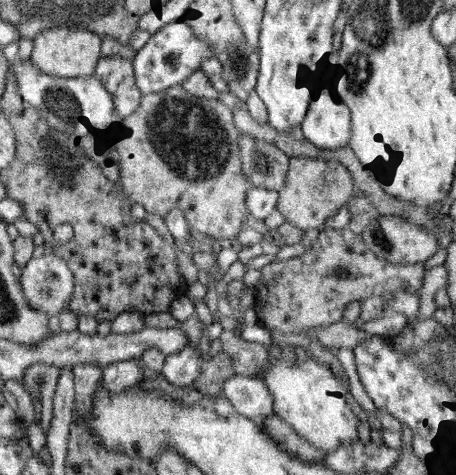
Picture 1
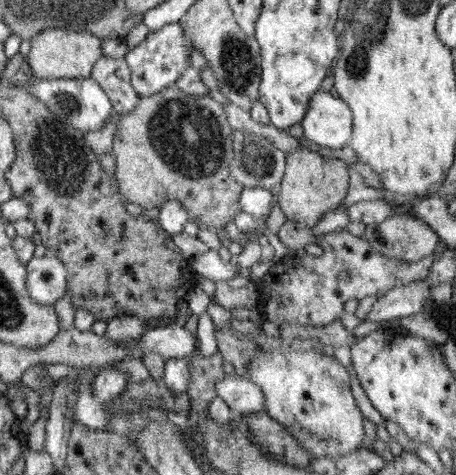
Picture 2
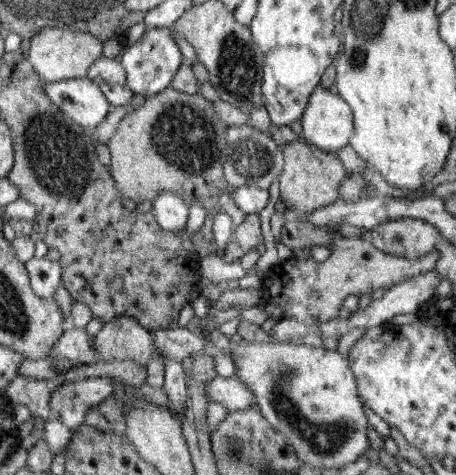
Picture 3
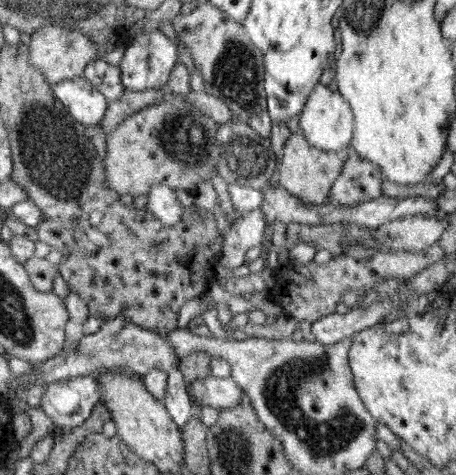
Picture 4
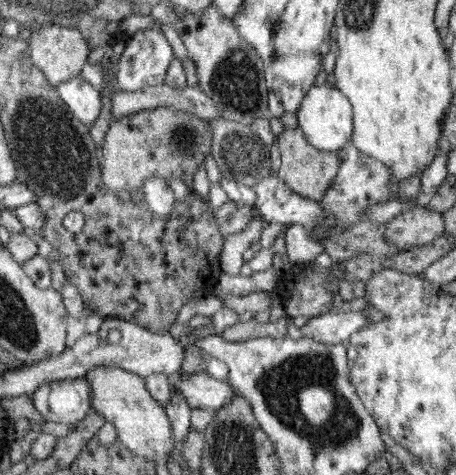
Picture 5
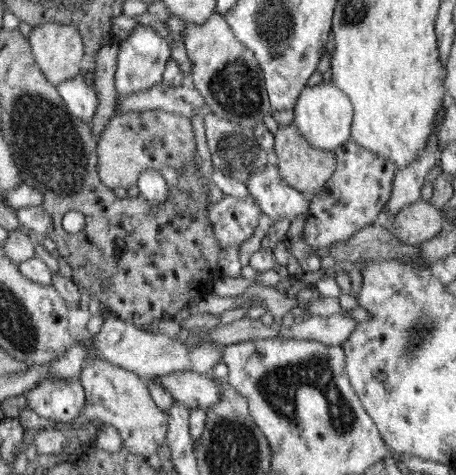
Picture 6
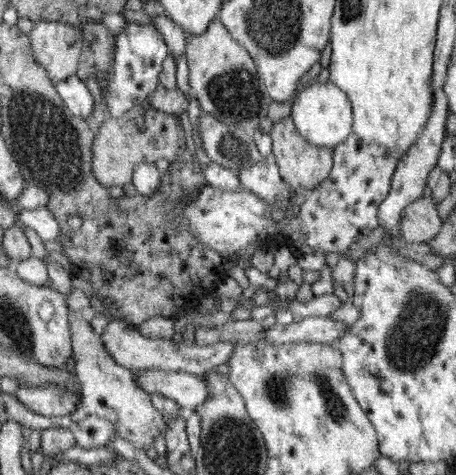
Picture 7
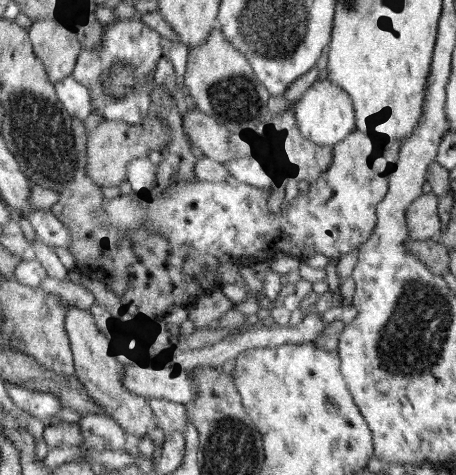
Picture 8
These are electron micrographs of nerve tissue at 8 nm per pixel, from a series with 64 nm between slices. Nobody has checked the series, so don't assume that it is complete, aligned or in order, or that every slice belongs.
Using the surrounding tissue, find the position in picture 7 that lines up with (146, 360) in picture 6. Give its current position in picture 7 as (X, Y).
(146, 360)

